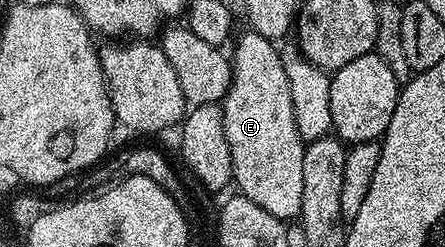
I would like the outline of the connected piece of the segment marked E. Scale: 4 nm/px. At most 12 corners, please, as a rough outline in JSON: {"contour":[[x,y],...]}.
{"contour":[[245,30],[223,101],[236,191],[296,221],[306,141],[278,45]]}

